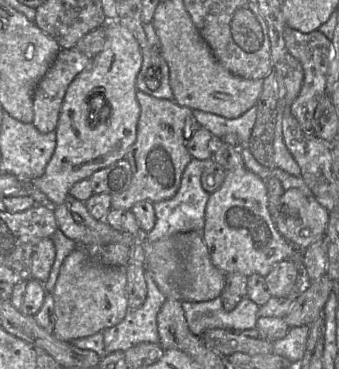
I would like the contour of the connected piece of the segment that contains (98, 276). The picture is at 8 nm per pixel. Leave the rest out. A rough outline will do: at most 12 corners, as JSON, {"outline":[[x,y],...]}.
{"outline":[[83,247],[65,259],[52,297],[54,336],[103,332],[129,306],[125,268]]}

